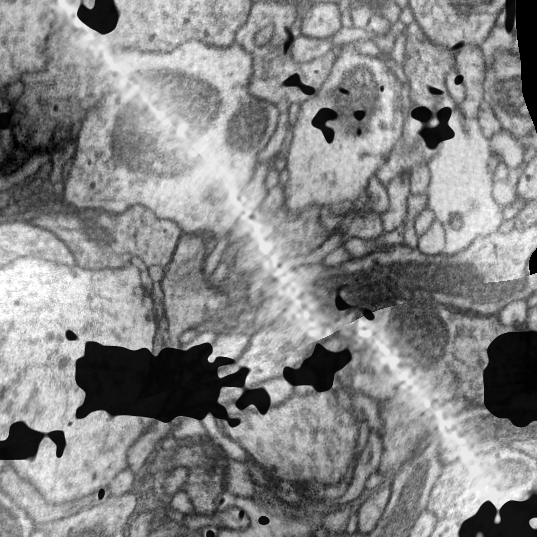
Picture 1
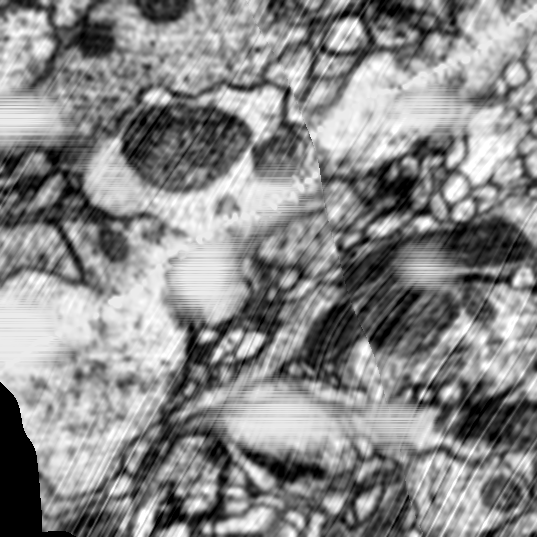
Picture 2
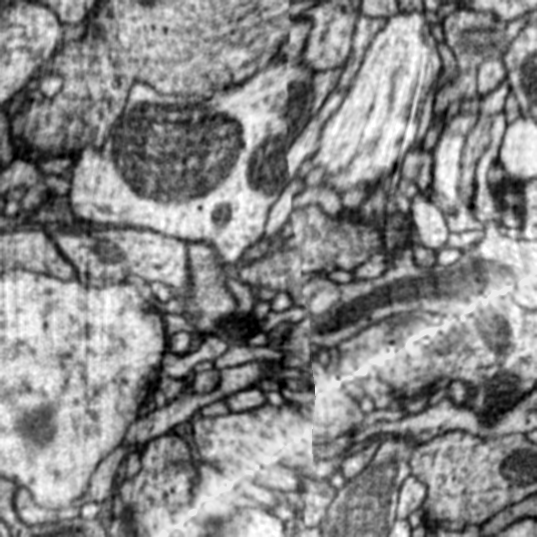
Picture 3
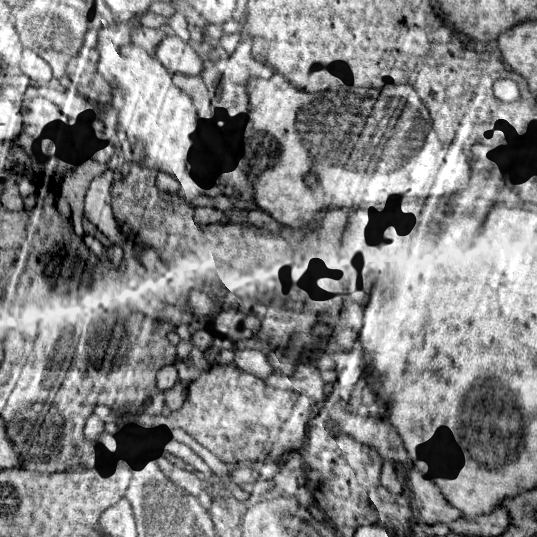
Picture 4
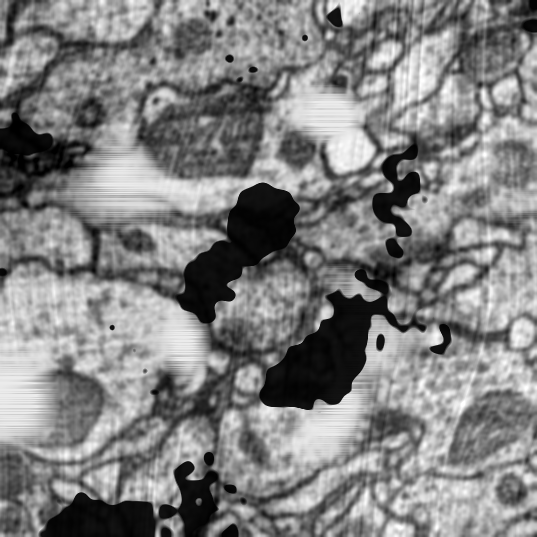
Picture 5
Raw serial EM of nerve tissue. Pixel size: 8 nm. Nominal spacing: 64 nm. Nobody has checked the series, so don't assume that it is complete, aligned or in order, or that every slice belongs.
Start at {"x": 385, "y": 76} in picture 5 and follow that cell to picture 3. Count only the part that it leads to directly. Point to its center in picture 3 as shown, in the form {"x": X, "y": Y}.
{"x": 365, "y": 32}

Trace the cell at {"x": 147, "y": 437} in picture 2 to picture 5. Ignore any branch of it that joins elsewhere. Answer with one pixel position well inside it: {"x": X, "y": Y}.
{"x": 104, "y": 481}

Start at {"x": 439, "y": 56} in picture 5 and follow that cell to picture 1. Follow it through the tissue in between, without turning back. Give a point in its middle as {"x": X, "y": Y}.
{"x": 342, "y": 134}

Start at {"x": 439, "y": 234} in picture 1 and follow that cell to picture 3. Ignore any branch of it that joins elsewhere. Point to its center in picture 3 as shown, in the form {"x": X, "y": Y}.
{"x": 448, "y": 257}

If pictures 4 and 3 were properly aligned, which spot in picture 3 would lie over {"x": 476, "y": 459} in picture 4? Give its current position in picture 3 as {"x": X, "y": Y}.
{"x": 53, "y": 450}

